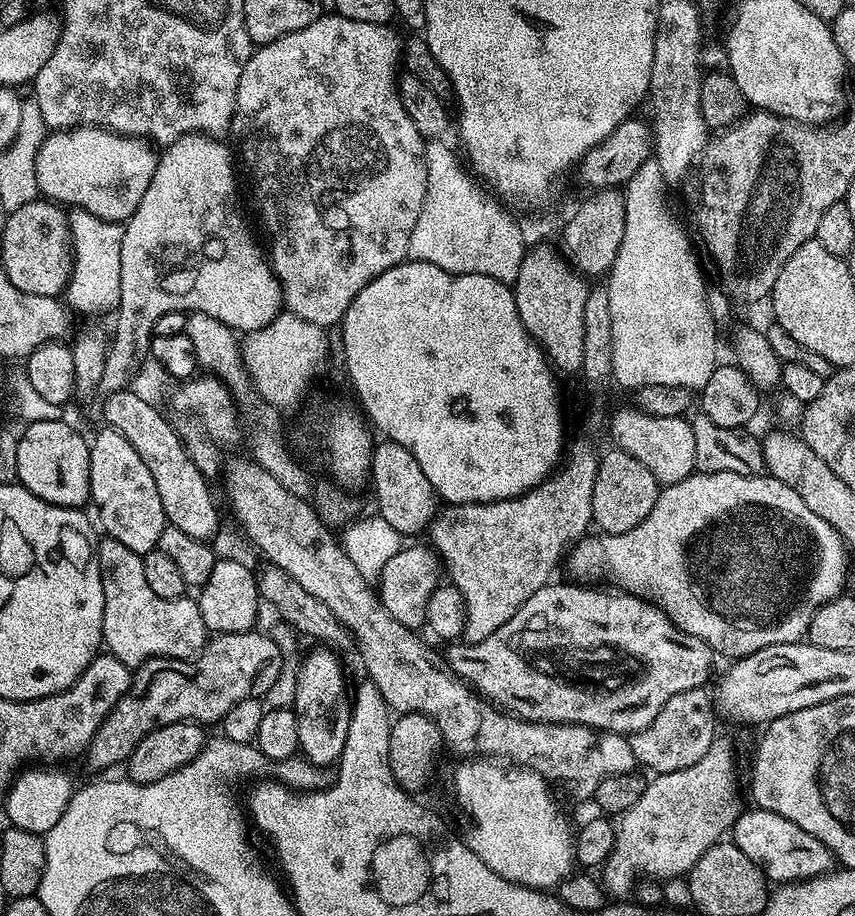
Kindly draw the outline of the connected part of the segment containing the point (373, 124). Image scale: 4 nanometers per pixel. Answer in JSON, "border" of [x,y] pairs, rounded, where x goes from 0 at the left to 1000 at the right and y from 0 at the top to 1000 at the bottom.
{"border":[[[375,15],[353,33],[344,33],[318,48],[303,49],[296,56],[283,85],[278,85],[276,119],[271,126],[270,147],[282,153],[281,170],[295,191],[295,201],[299,204],[299,223],[304,226],[304,236],[309,239],[309,249],[318,261],[316,287],[322,297],[327,316],[332,322],[332,336],[384,358],[401,350],[409,330],[423,316],[437,308],[442,299],[456,295],[463,288],[471,288],[477,283],[476,265],[481,252],[494,230],[494,221],[498,213],[498,172],[496,163],[498,153],[491,148],[484,133],[476,127],[470,116],[464,96],[465,75],[470,70],[470,39],[454,26],[425,26],[414,24],[404,17]]]}

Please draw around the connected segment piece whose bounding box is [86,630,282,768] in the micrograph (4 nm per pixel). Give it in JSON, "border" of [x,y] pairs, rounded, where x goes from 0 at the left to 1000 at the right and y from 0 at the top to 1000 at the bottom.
{"border":[[[304,688],[278,692],[253,692],[242,700],[237,712],[219,719],[180,716],[154,734],[150,755],[129,775],[103,811],[101,826],[108,838],[144,835],[172,799],[195,790],[228,788],[244,793],[261,787],[264,775],[289,760],[305,761],[319,748],[330,729],[325,705]]]}

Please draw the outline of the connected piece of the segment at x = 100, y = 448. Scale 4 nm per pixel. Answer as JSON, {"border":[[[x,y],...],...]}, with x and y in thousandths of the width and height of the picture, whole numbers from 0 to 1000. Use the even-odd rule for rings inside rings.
{"border":[[[125,465],[118,468],[105,480],[106,549],[112,550],[117,572],[126,580],[123,582],[130,588],[143,592],[143,596],[168,607],[186,595],[187,584],[194,575],[185,531],[180,531],[180,522],[175,513],[171,513],[171,504],[161,500],[157,487],[147,483],[144,474]]]}

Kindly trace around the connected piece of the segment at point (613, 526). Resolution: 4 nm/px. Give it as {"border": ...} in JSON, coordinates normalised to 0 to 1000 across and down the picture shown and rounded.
{"border":[[[717,488],[716,493],[711,493],[701,499],[697,509],[697,521],[695,522],[695,541],[692,544],[692,572],[703,582],[717,585],[718,583],[732,583],[732,579],[742,579],[760,557],[765,557],[765,548],[772,541],[774,532],[737,496],[729,493],[726,489]]]}

